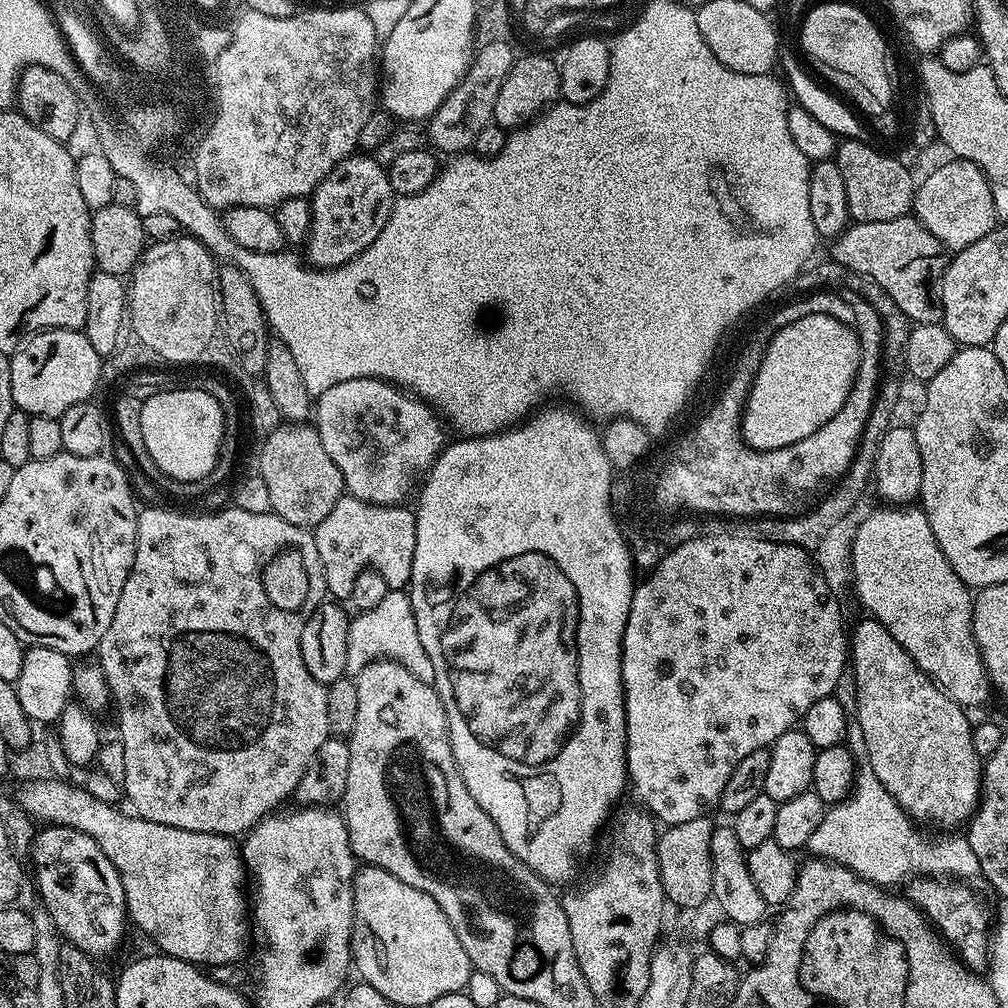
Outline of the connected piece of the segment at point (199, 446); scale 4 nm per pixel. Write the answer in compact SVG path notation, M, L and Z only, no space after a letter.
M189 386L172 388L169 392L156 392L140 405L140 425L142 442L146 442L150 458L154 458L158 470L162 470L166 476L182 482L194 482L207 480L215 470L216 460L219 458L219 444L224 436L224 412L210 393Z

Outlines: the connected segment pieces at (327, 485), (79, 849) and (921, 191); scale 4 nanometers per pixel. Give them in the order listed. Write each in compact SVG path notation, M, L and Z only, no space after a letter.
M282 422L272 432L267 433L263 440L264 449L260 452L258 474L268 487L272 511L278 518L294 522L294 526L299 528L315 528L330 514L345 493L342 472L334 465L330 454L326 453L326 448L322 446L321 438L311 423Z
M44 826L36 836L32 864L36 867L36 888L52 924L69 944L86 955L101 958L120 944L126 925L124 891L118 870L102 854L98 842L73 828Z
M954 158L946 162L946 166L934 170L930 178L919 181L916 184L916 197L912 199L912 212L920 224L926 226L926 230L930 230L930 234L934 234L934 238L938 238L938 242L952 254L961 252L966 246L974 246L978 238L986 238L986 234L990 234L998 226L994 198L990 195L990 184L986 174L969 160Z

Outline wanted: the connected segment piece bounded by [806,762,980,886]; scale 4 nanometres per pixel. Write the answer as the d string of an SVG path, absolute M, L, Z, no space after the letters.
M866 762L856 769L856 782L851 794L839 804L831 805L825 811L818 830L810 834L807 851L813 857L832 860L836 864L854 870L871 884L881 886L903 885L922 876L955 878L961 882L980 876L978 858L970 850L968 837L964 834L936 834L927 836L918 827L917 821L905 814L902 806L878 782L878 774Z

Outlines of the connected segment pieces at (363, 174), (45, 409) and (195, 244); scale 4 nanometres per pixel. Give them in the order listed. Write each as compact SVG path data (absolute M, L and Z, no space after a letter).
M372 154L347 156L312 191L312 230L306 241L309 265L320 270L342 266L362 254L382 234L382 226L386 226L392 213L394 193L387 167L374 157Z
M50 328L29 335L10 356L10 390L12 403L29 416L55 416L59 418L70 406L91 401L96 387L102 384L102 358L84 337L83 331L74 328Z
M182 234L168 240L151 243L145 249L135 268L133 268L128 280L129 309L132 311L132 327L134 326L135 328L132 334L138 340L137 351L140 350L140 347L144 347L144 350L148 352L148 360L144 360L148 368L158 366L158 364L194 364L205 354L206 344L211 342L214 328L216 329L216 319L218 316L218 313L214 311L214 294L212 294L212 286L216 283L216 273L218 271L217 263L216 265L214 263L216 263L215 257L203 243L195 237Z

